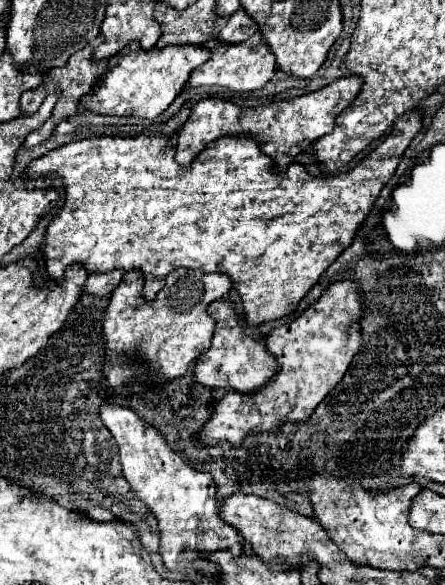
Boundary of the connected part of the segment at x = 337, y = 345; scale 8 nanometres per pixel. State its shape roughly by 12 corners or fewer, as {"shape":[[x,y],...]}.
{"shape":[[333,283],[264,343],[279,371],[227,391],[199,445],[307,421],[361,345],[361,295]]}

